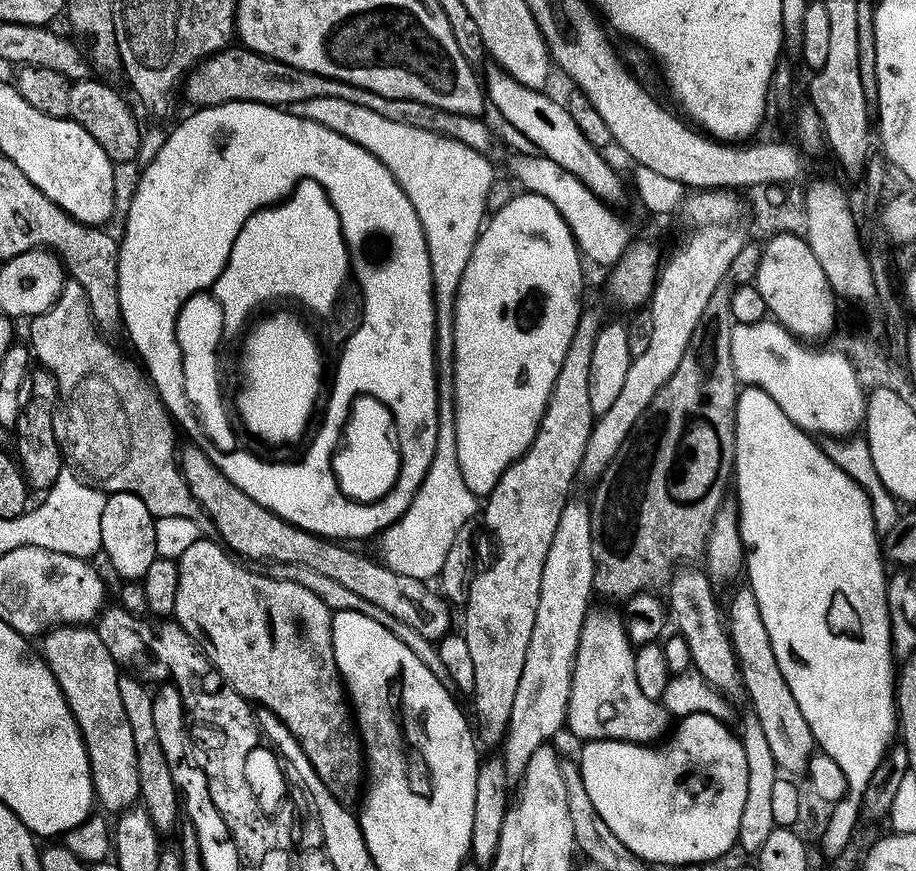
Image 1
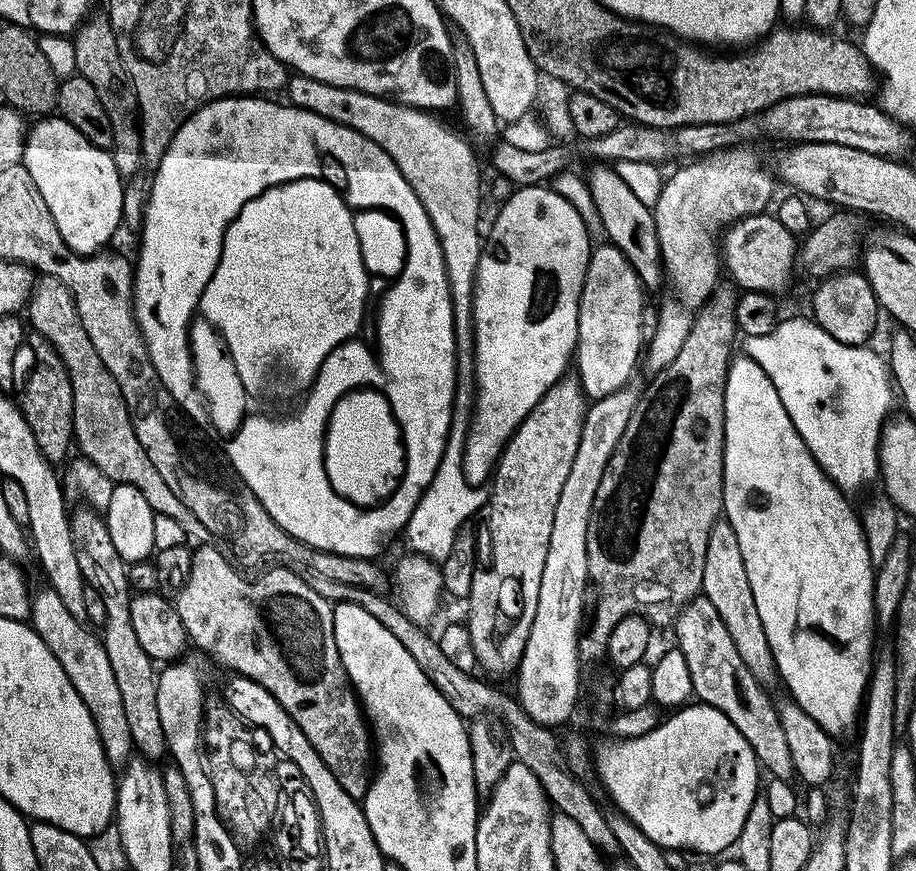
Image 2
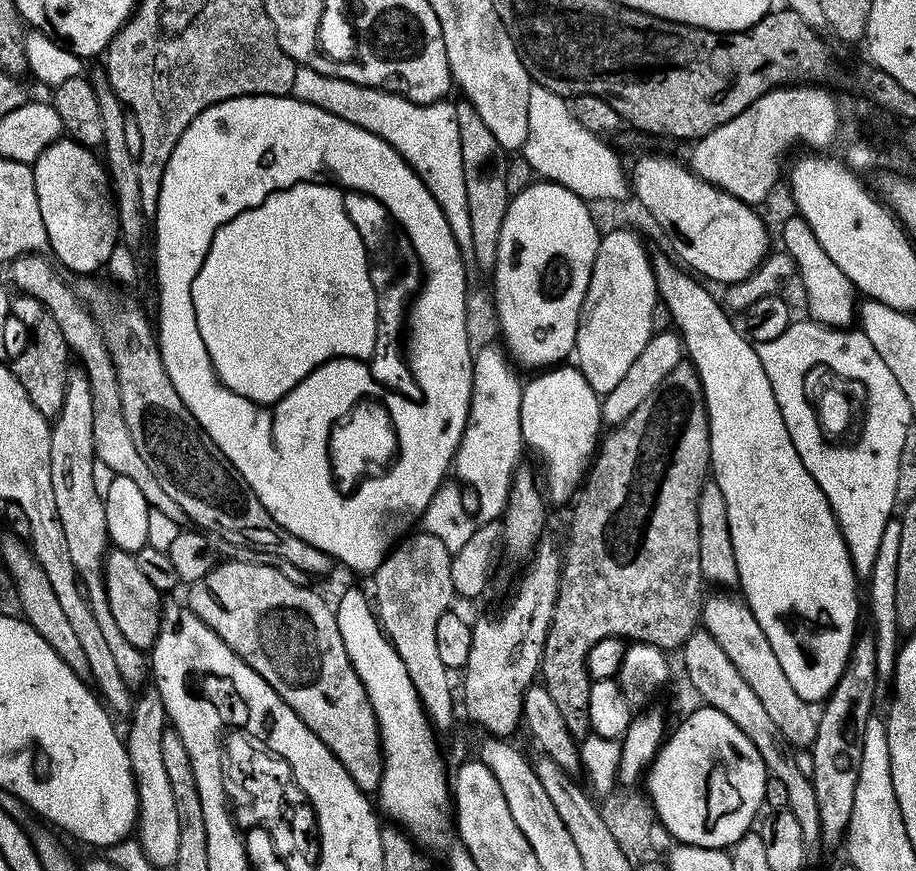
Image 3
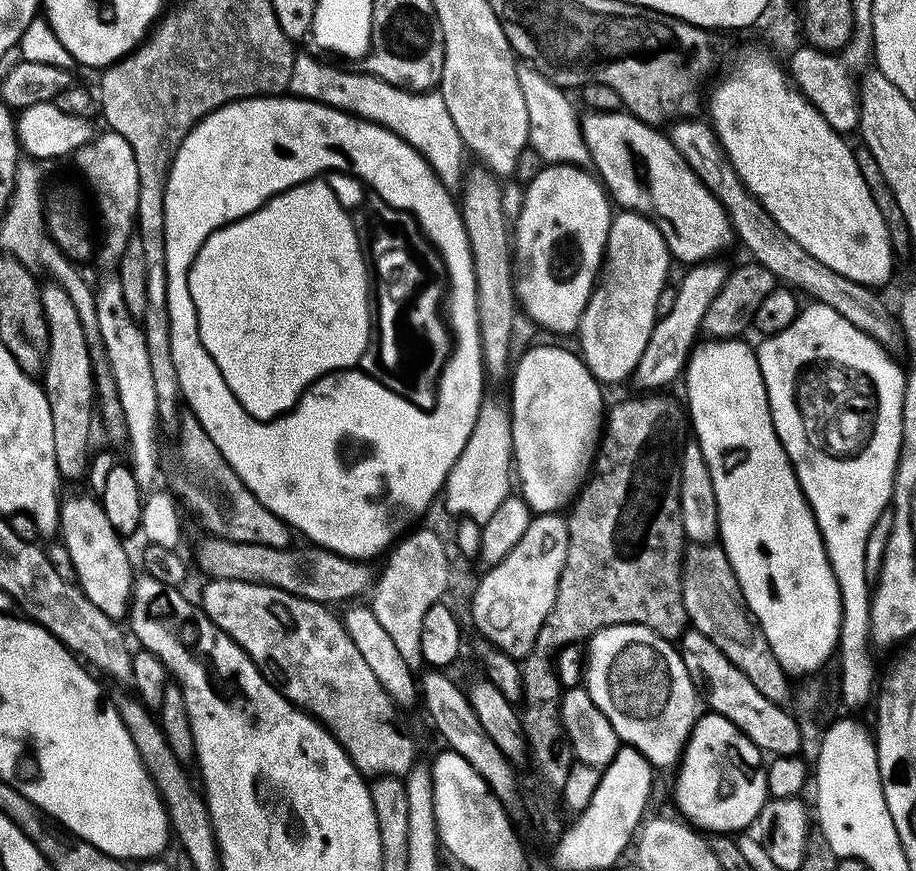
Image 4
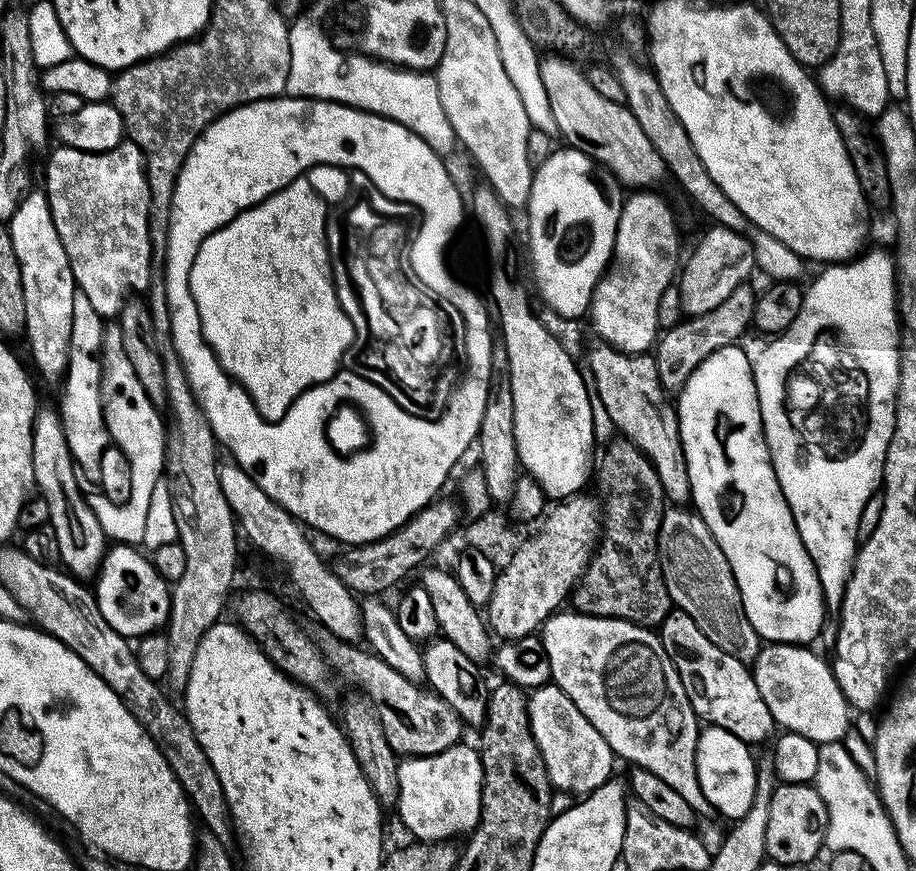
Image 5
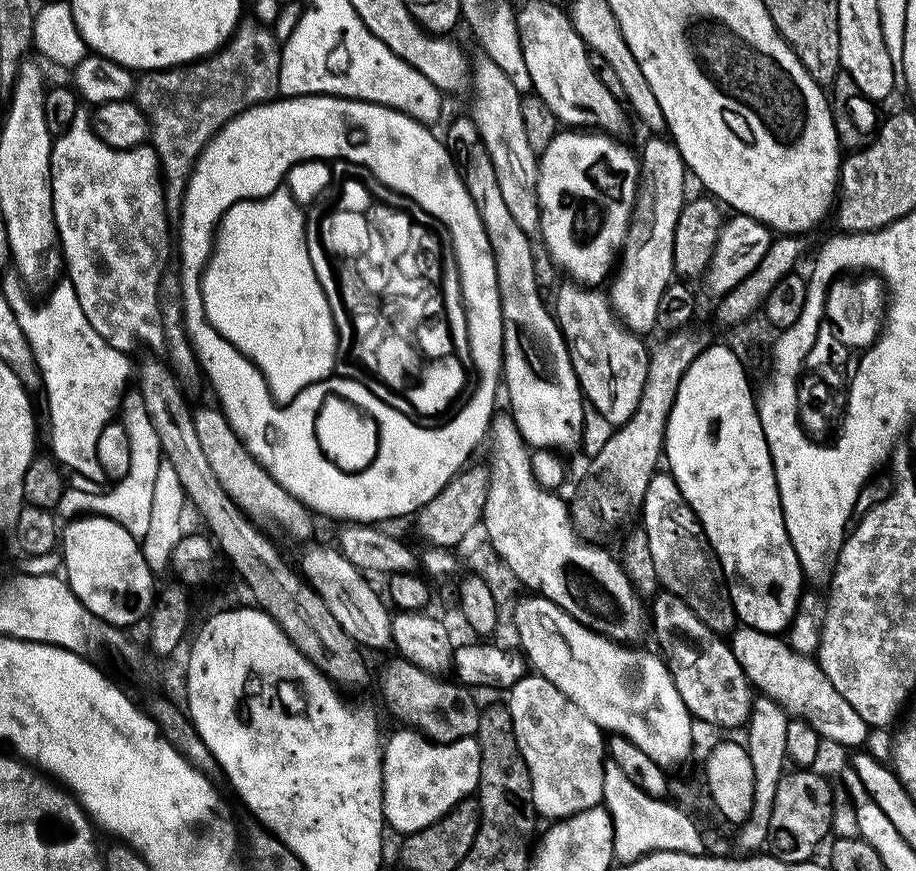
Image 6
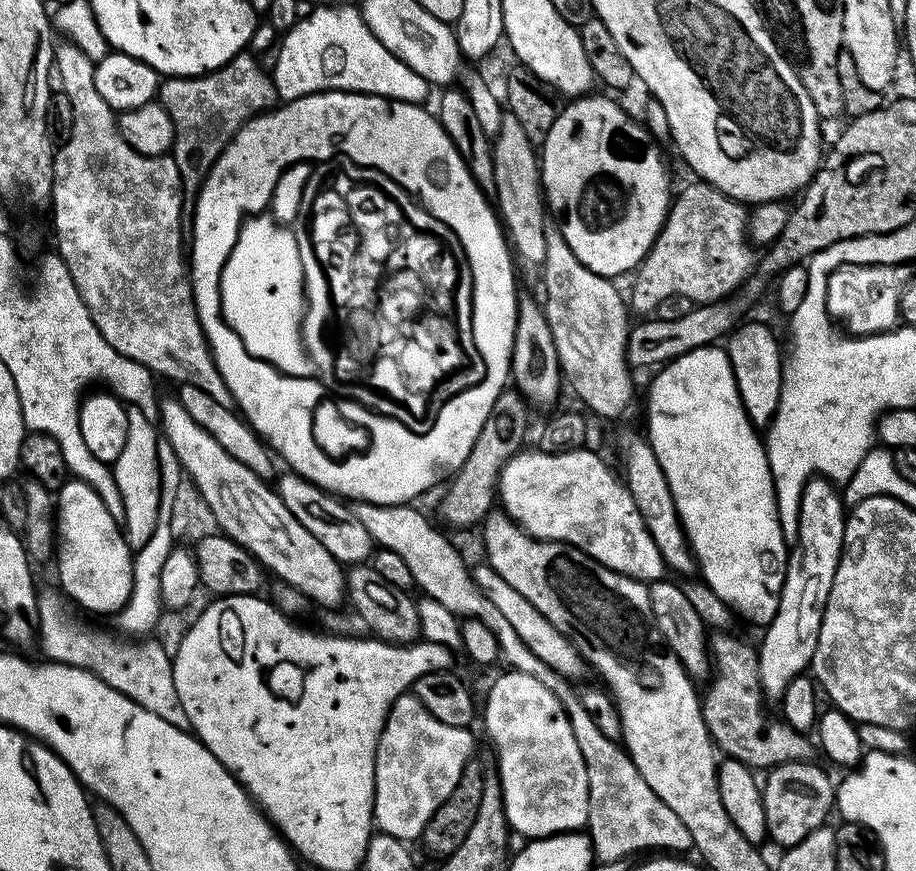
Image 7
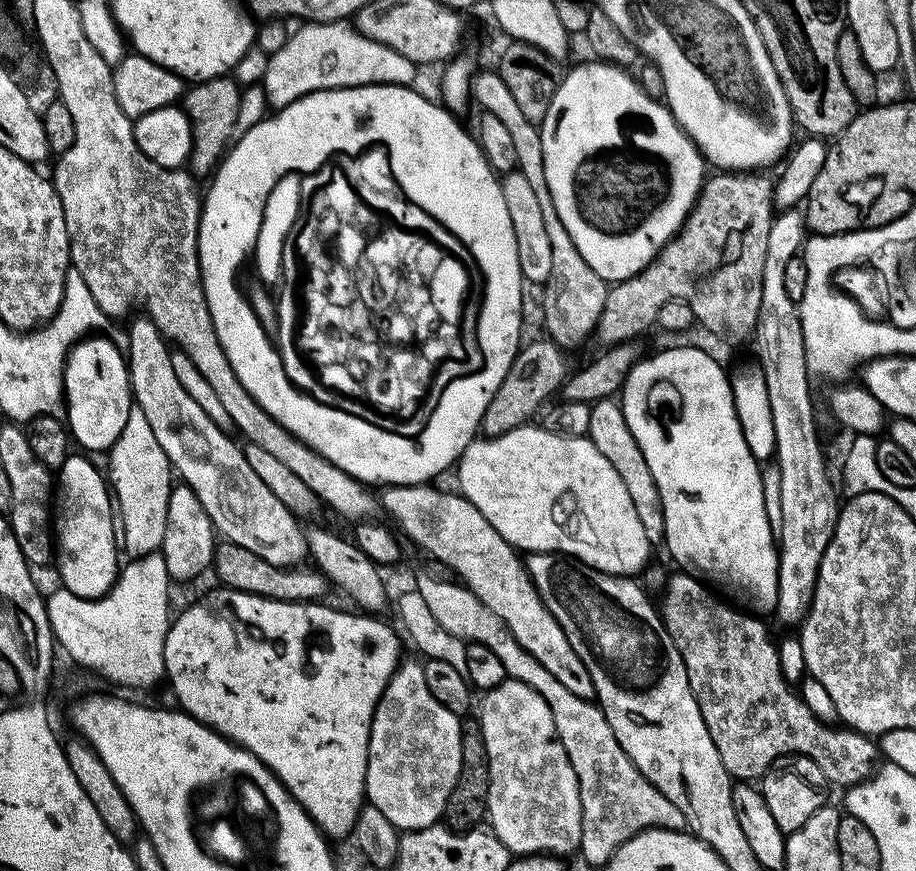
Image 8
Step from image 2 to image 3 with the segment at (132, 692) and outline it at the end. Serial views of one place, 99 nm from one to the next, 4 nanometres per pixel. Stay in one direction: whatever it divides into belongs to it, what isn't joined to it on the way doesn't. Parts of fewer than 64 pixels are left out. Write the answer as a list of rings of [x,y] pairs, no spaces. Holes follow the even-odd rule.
[[[69,367],[66,378],[66,398],[62,398],[62,410],[55,416],[50,424],[52,437],[50,438],[50,486],[54,486],[54,506],[58,510],[58,518],[62,518],[62,530],[66,533],[66,546],[70,553],[70,562],[74,562],[74,570],[87,595],[88,605],[98,621],[114,663],[118,666],[118,674],[130,686],[137,686],[150,676],[150,660],[143,651],[135,648],[122,634],[121,627],[114,620],[110,610],[110,600],[107,597],[107,586],[104,584],[105,557],[110,551],[110,541],[106,530],[106,506],[104,497],[100,496],[95,486],[94,464],[97,460],[94,450],[94,398],[90,398],[90,382],[86,378],[83,368]]]

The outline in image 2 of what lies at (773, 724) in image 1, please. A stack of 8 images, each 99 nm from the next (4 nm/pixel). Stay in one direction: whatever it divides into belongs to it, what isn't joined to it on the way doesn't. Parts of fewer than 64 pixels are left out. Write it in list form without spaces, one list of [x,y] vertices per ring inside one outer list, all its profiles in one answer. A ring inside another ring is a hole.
[[[726,519],[714,522],[710,529],[710,539],[706,542],[706,566],[702,570],[702,595],[710,598],[714,610],[722,614],[722,622],[726,622],[726,631],[738,650],[742,662],[746,662],[746,670],[754,674],[761,684],[768,686],[778,673],[774,654],[770,650],[770,642],[766,642],[766,630],[762,630],[762,618],[758,618],[758,605],[754,603],[754,590],[750,590],[750,578],[746,578],[746,562],[742,562],[742,550],[738,550],[738,534],[734,534],[734,526]]]

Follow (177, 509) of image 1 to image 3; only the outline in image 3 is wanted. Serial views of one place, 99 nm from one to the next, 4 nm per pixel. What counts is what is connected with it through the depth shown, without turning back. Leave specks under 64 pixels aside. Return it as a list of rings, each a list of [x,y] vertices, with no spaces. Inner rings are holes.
[[[29,254],[19,256],[11,261],[12,280],[17,284],[21,293],[38,298],[50,314],[54,314],[54,322],[62,329],[62,338],[66,338],[68,351],[78,359],[79,367],[83,368],[86,378],[90,382],[90,398],[94,398],[94,450],[97,460],[101,460],[115,475],[122,478],[130,478],[146,494],[146,502],[155,511],[162,514],[173,514],[174,505],[170,494],[162,490],[162,482],[154,478],[154,470],[142,462],[138,454],[138,446],[134,446],[134,438],[130,438],[130,430],[126,430],[126,422],[122,414],[122,402],[120,391],[116,388],[116,371],[114,362],[106,350],[104,336],[96,320],[84,307],[84,304],[76,297],[76,289],[71,283],[68,284],[56,273],[57,265],[47,255]]]

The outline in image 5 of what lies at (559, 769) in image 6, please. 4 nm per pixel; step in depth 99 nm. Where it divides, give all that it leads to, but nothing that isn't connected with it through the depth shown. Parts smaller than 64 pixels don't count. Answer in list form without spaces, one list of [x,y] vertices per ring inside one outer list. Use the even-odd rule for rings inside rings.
[[[554,682],[535,687],[527,702],[529,728],[543,756],[548,779],[557,791],[566,790],[584,796],[611,779],[614,757],[609,743],[560,687]]]

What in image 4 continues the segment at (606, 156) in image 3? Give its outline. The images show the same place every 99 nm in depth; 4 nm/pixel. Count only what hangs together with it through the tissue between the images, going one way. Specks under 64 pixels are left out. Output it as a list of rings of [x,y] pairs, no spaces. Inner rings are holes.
[[[527,66],[517,67],[518,86],[522,86],[522,98],[526,101],[528,115],[528,143],[544,159],[545,165],[589,163],[588,147],[580,129],[581,117],[576,116],[577,105],[568,101],[569,93],[550,82],[538,70]]]

